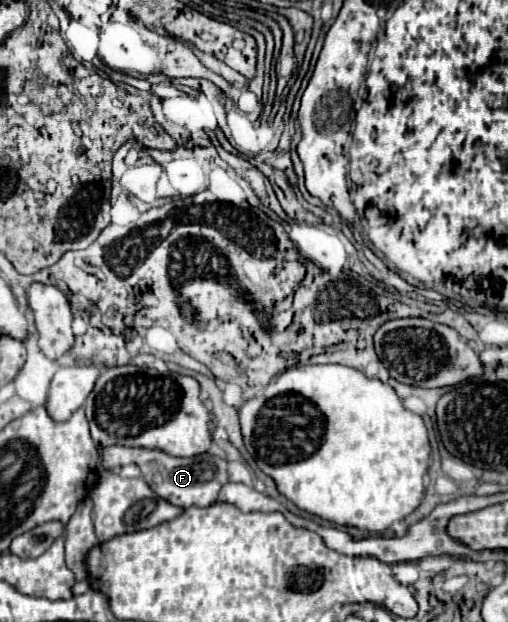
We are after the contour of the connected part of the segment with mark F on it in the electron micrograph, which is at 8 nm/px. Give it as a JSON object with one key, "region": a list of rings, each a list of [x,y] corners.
{"region":[[[111,445],[101,449],[101,461],[105,469],[121,467],[123,461],[135,461],[141,467],[141,473],[149,487],[163,497],[165,501],[177,505],[177,507],[207,507],[217,501],[217,495],[221,487],[227,483],[227,461],[219,459],[215,455],[195,455],[195,457],[173,457],[159,449],[143,449],[143,447],[123,447],[123,445]]]}

